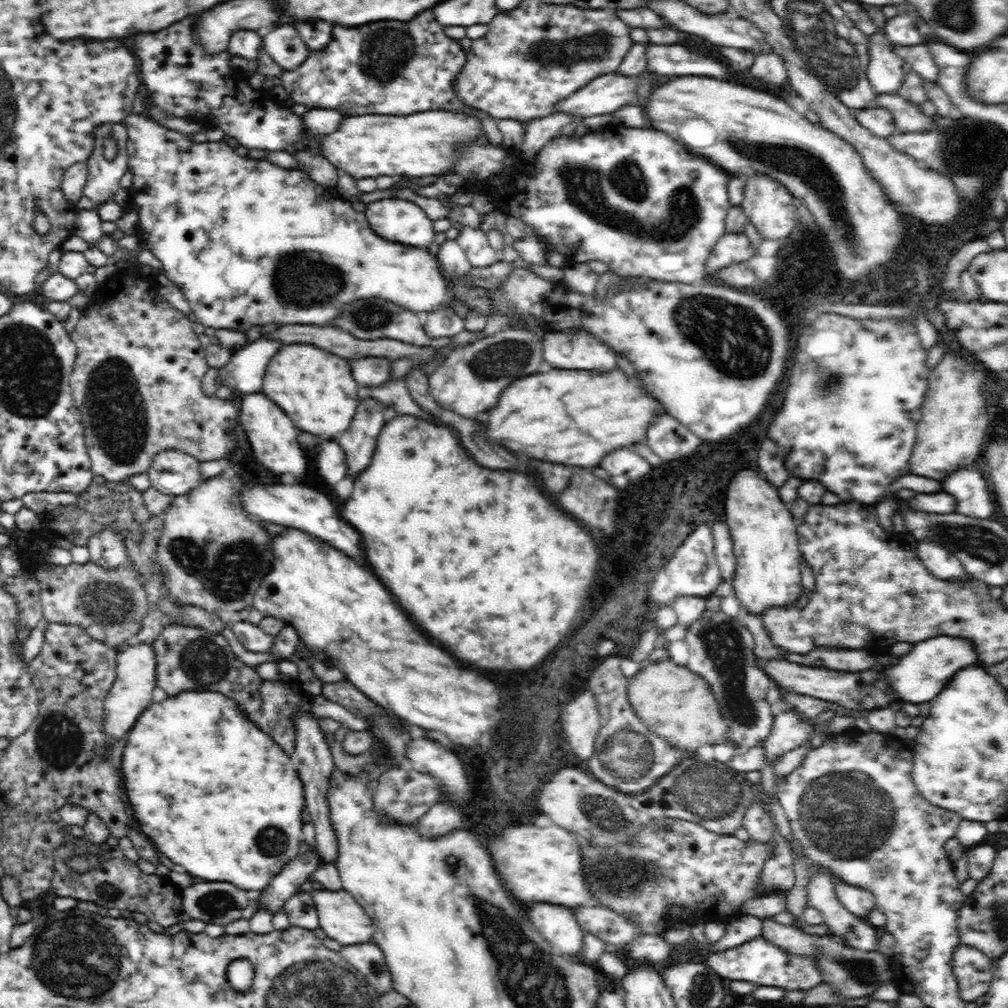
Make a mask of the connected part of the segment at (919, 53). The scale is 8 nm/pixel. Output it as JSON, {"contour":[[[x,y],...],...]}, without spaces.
{"contour":[[[926,43],[916,44],[916,46],[893,45],[893,52],[900,57],[903,62],[912,66],[912,71],[922,78],[934,81],[938,78],[938,64],[932,58],[932,53]]]}

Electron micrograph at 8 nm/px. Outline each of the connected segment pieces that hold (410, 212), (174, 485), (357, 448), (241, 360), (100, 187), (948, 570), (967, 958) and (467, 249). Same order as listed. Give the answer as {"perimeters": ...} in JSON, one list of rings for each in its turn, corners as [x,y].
{"perimeters":[[[[378,200],[368,204],[370,228],[383,240],[427,249],[434,242],[433,220],[408,200]]],[[[172,449],[158,453],[146,473],[158,492],[180,496],[201,483],[200,463],[191,454]]],[[[375,398],[360,400],[358,412],[339,443],[345,452],[348,475],[353,479],[370,466],[376,440],[384,426],[385,406]]],[[[257,340],[231,354],[230,360],[218,369],[216,380],[225,382],[236,396],[261,389],[262,378],[270,358],[280,350],[282,342]]],[[[118,122],[100,124],[94,132],[94,150],[87,160],[89,175],[84,184],[82,194],[92,200],[94,206],[110,202],[118,192],[120,179],[127,170],[126,125]]],[[[916,541],[916,557],[923,562],[924,568],[928,569],[930,574],[940,579],[959,579],[968,575],[958,558],[937,542]]],[[[960,944],[952,954],[952,970],[964,1002],[975,1002],[986,994],[992,982],[991,960],[978,948]]],[[[449,220],[449,222],[454,227],[460,229],[456,241],[462,247],[468,262],[472,266],[487,268],[501,261],[500,253],[490,247],[486,232],[480,230],[479,227],[466,226],[465,224],[455,222],[455,220]]]]}

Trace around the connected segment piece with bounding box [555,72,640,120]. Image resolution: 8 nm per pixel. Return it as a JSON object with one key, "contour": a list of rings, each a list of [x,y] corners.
{"contour":[[[618,72],[597,76],[558,103],[555,112],[575,114],[578,120],[598,114],[611,114],[623,105],[636,103],[639,77],[638,74],[624,76]]]}

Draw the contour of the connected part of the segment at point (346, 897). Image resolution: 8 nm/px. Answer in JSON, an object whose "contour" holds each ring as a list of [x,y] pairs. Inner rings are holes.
{"contour":[[[322,889],[311,894],[318,910],[319,927],[328,937],[342,945],[372,940],[373,920],[349,893]]]}

